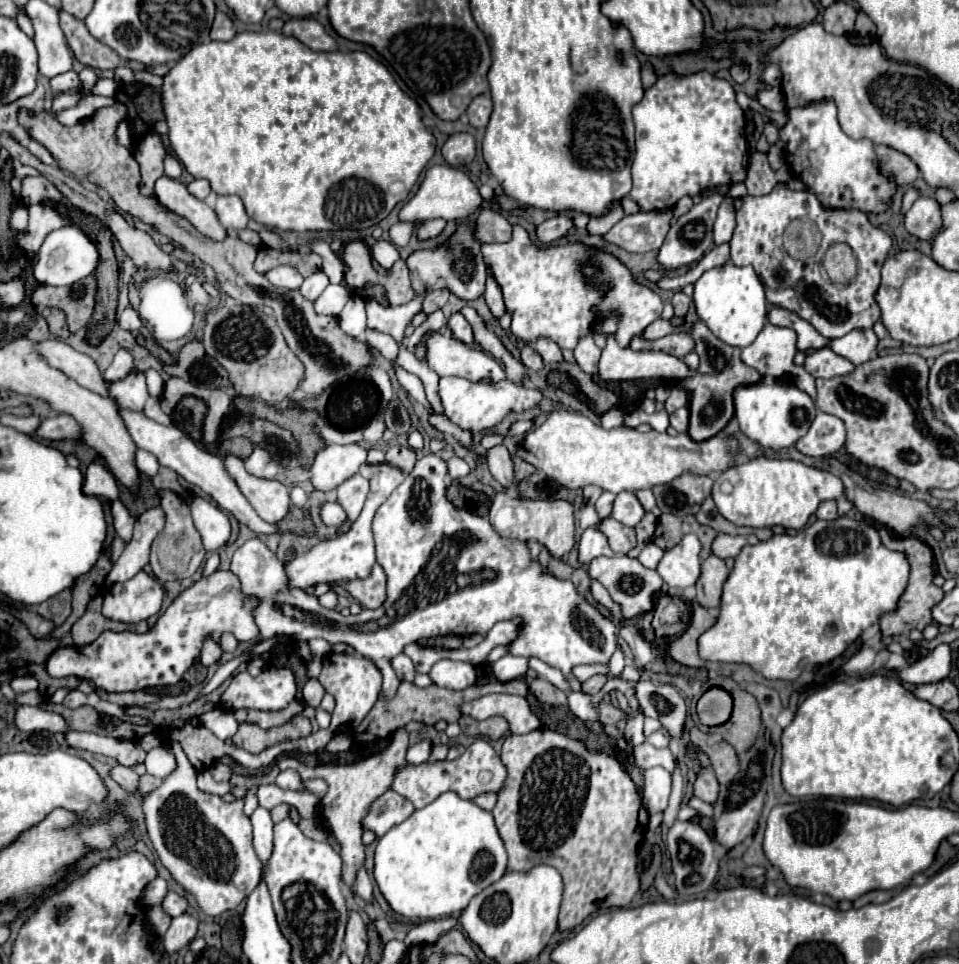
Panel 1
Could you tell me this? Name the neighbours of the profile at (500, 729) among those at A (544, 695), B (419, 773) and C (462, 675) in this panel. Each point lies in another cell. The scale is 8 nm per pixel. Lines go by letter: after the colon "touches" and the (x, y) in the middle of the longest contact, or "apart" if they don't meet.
A: apart
B: touches (483, 737)
C: apart

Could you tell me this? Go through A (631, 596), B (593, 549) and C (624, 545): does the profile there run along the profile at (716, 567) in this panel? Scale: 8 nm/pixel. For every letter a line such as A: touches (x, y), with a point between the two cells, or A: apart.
A: apart
B: apart
C: apart

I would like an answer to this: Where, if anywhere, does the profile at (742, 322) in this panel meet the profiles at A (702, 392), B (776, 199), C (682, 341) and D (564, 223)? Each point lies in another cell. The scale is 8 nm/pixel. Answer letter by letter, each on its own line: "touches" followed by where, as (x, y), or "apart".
A: touches (717, 336)
B: touches (757, 276)
C: apart
D: apart

